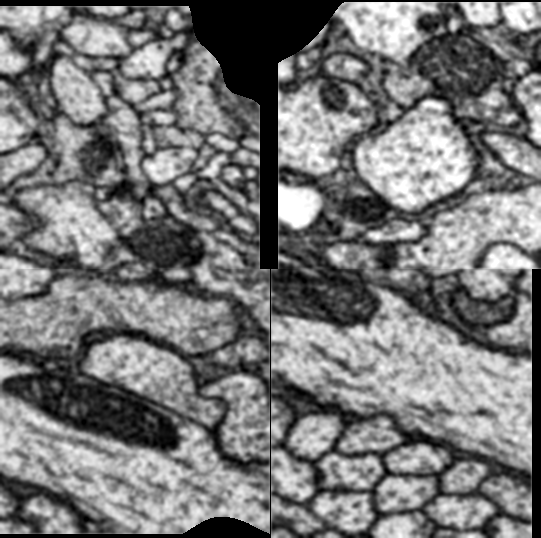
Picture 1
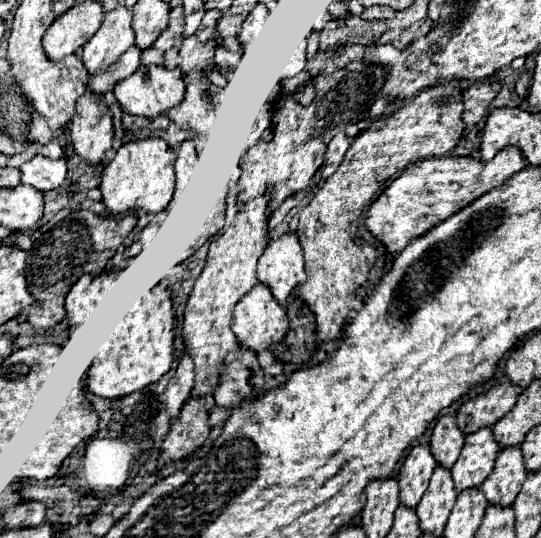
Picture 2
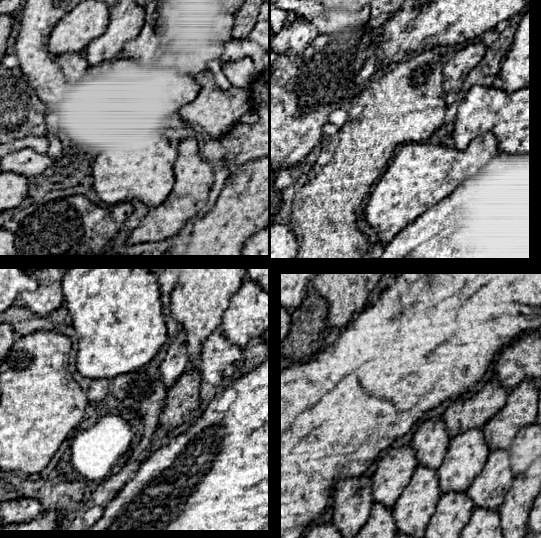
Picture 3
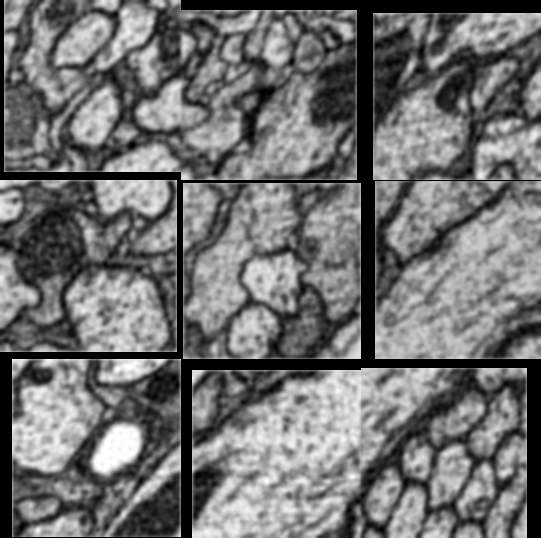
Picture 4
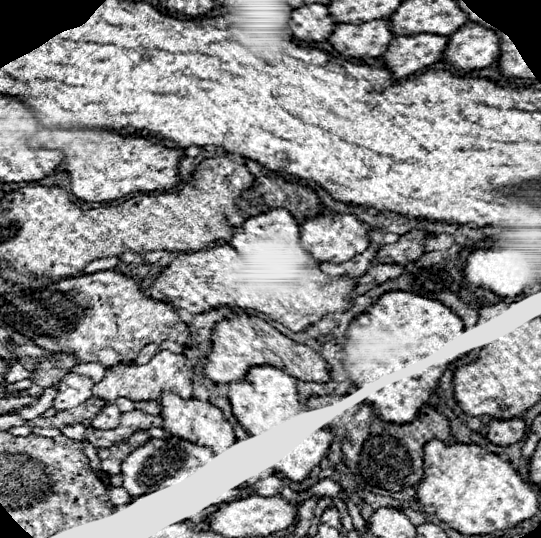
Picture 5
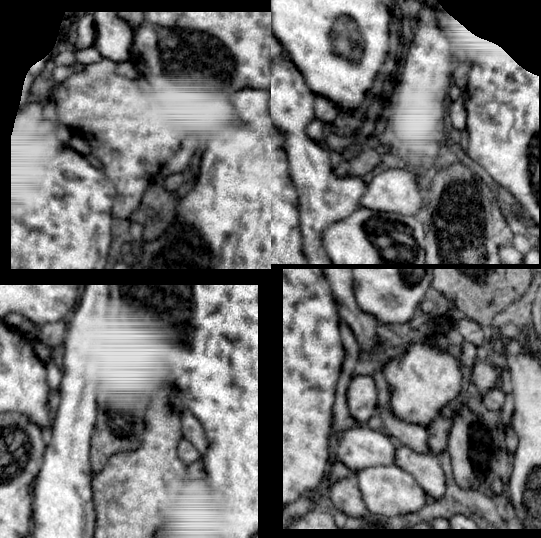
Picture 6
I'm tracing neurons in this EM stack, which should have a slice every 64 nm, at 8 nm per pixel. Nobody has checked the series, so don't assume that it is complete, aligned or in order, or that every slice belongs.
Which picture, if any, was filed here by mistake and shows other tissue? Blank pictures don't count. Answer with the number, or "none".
6

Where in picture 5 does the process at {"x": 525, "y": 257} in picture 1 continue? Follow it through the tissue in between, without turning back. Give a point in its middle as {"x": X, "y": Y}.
{"x": 340, "y": 238}

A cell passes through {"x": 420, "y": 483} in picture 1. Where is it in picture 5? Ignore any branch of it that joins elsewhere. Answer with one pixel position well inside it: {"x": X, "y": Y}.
{"x": 360, "y": 3}

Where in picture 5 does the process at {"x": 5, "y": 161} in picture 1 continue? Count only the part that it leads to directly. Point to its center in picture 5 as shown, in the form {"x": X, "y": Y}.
{"x": 237, "y": 343}

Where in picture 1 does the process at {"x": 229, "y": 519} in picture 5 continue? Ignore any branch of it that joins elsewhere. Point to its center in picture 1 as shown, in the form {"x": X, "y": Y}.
{"x": 0, "y": 55}

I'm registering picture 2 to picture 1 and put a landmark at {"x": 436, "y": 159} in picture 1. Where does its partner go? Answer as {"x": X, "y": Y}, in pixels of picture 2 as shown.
{"x": 134, "y": 325}

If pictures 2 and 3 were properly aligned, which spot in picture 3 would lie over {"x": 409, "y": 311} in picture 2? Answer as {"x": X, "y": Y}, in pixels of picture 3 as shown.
{"x": 411, "y": 308}

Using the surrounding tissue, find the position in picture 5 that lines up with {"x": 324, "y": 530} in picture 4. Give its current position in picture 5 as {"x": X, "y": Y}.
{"x": 436, "y": 90}

